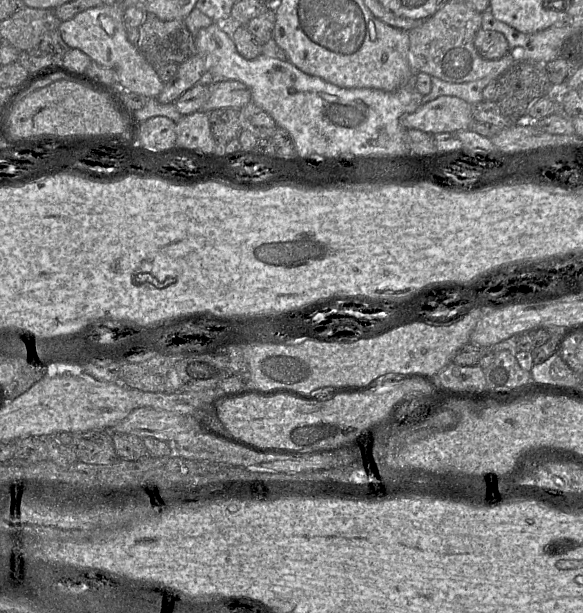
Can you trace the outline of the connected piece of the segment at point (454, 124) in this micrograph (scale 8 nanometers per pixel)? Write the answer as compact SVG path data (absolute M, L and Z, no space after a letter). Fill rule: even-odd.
M454 96L437 97L402 117L405 129L418 129L431 135L469 130L473 122L472 105Z

